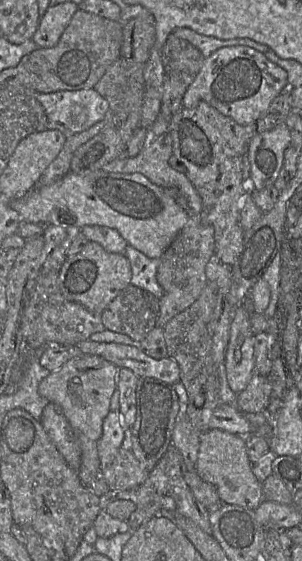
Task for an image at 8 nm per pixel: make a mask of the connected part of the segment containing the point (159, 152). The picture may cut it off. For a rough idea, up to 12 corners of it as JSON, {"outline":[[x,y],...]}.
{"outline":[[168,133],[150,135],[132,158],[116,158],[102,170],[140,173],[186,198],[189,216],[202,202],[187,177],[169,159]]}

